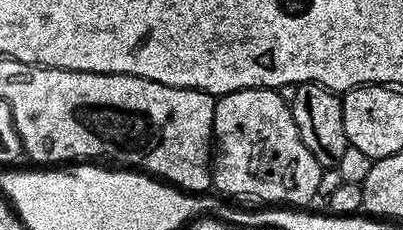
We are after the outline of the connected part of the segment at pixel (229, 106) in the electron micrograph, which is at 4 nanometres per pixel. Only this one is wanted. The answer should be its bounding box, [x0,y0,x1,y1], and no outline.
[210,87,322,209]

